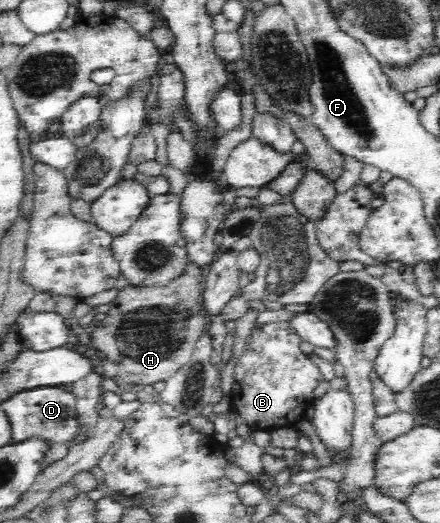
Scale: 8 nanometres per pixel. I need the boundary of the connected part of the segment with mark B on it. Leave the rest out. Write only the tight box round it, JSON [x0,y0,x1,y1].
[231,323,324,431]

